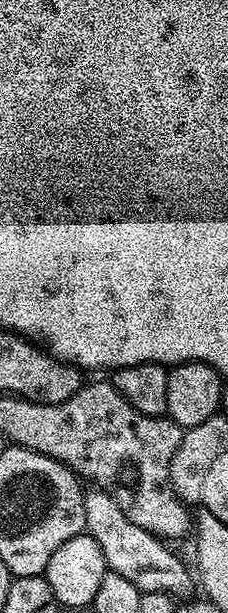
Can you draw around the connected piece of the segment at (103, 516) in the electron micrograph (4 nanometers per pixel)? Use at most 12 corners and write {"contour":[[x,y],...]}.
{"contour":[[105,491],[84,494],[87,534],[141,592],[188,593],[188,569]]}

